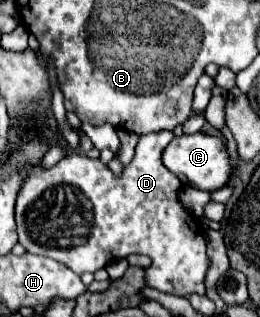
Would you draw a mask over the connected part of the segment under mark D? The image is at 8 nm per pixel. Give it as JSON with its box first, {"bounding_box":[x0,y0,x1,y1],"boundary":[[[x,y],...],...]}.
{"bounding_box":[16,132,208,296],"boundary":[[[172,132],[140,136],[132,162],[120,174],[114,174],[108,166],[100,164],[100,160],[90,160],[82,154],[70,154],[50,170],[34,170],[20,186],[16,198],[18,242],[26,248],[26,252],[54,258],[66,264],[78,276],[104,268],[108,262],[112,262],[112,258],[144,254],[152,260],[152,266],[146,270],[148,286],[176,296],[204,294],[204,280],[208,272],[206,236],[198,220],[180,202],[178,178],[162,164],[162,150],[172,138]]]}

